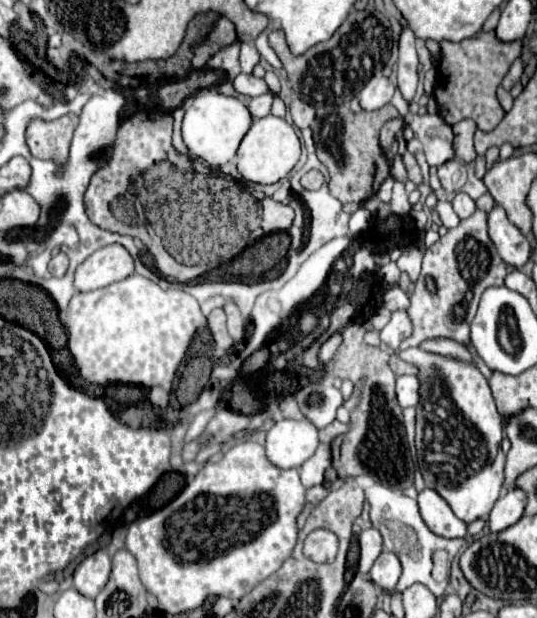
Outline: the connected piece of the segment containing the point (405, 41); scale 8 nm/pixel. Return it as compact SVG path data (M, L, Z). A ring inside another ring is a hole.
M403 29L401 43L399 43L399 61L397 61L397 81L399 91L403 93L406 101L410 102L418 86L417 77L417 51L415 51L415 35L411 29Z

